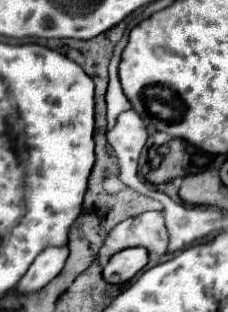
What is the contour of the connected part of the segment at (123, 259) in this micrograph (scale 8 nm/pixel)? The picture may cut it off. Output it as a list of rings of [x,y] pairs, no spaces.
[[[126,248],[116,252],[102,270],[108,284],[126,284],[148,264],[148,252],[142,248]]]

